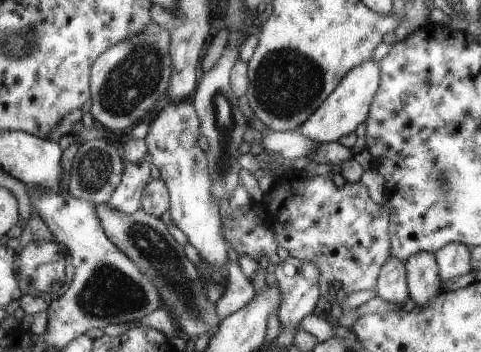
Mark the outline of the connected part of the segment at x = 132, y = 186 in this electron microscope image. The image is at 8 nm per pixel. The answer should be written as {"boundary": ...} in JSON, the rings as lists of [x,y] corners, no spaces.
{"boundary":[[[150,159],[140,164],[125,163],[124,174],[117,189],[106,201],[107,205],[120,214],[133,215],[141,210],[145,188],[152,181]]]}

